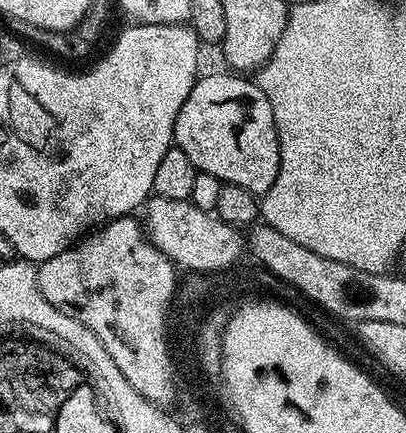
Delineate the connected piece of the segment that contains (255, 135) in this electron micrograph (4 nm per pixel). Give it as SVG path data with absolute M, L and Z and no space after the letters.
M225 72L199 76L188 91L188 99L176 115L174 145L192 159L200 173L216 175L225 184L244 187L244 191L252 191L261 199L276 183L280 171L280 143L272 103L249 76Z

